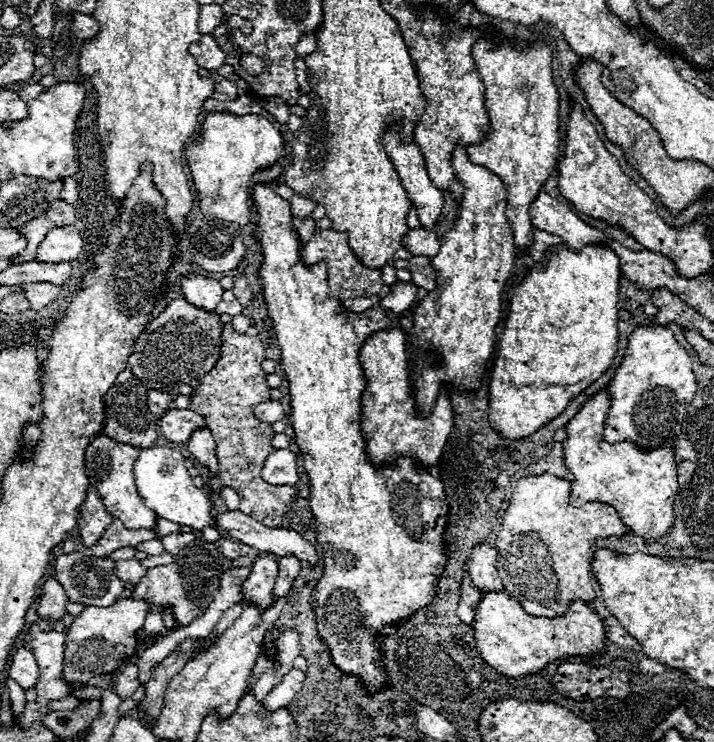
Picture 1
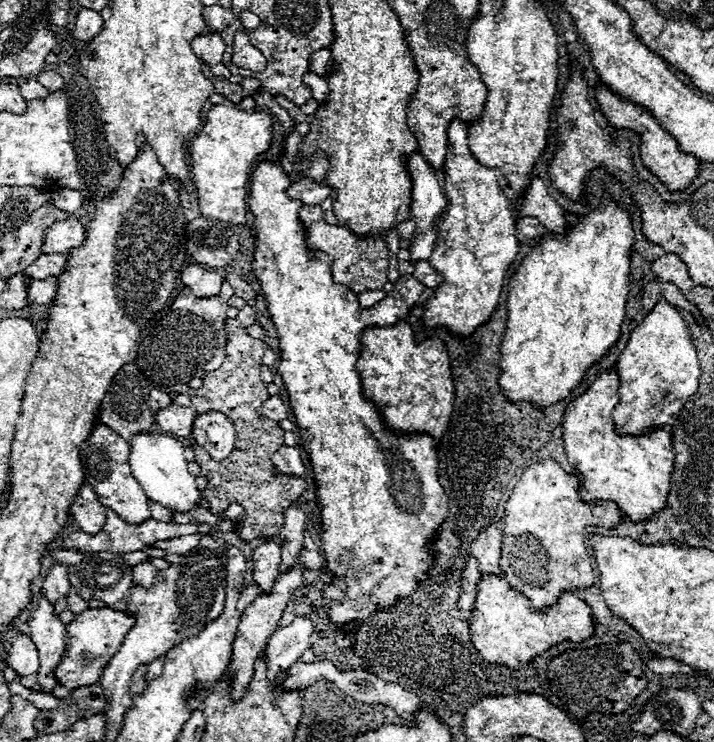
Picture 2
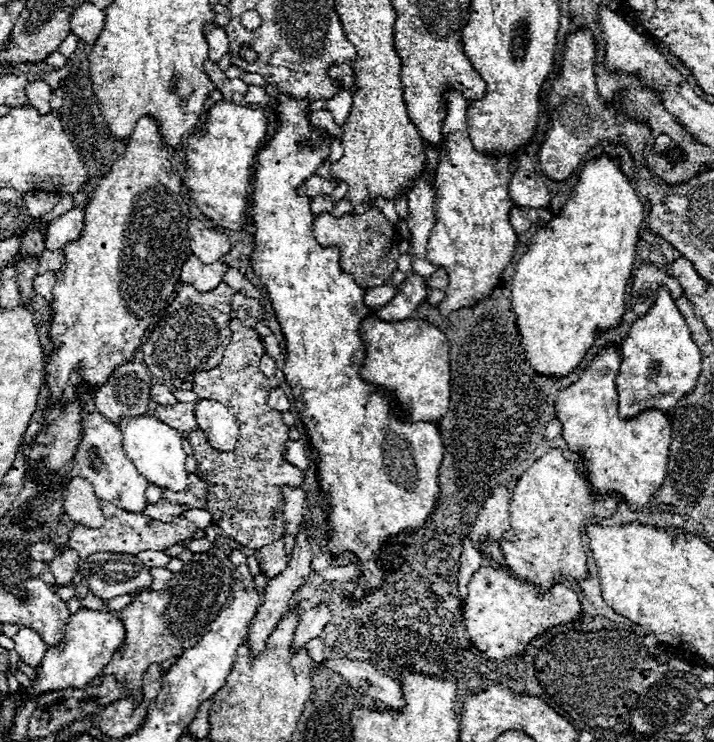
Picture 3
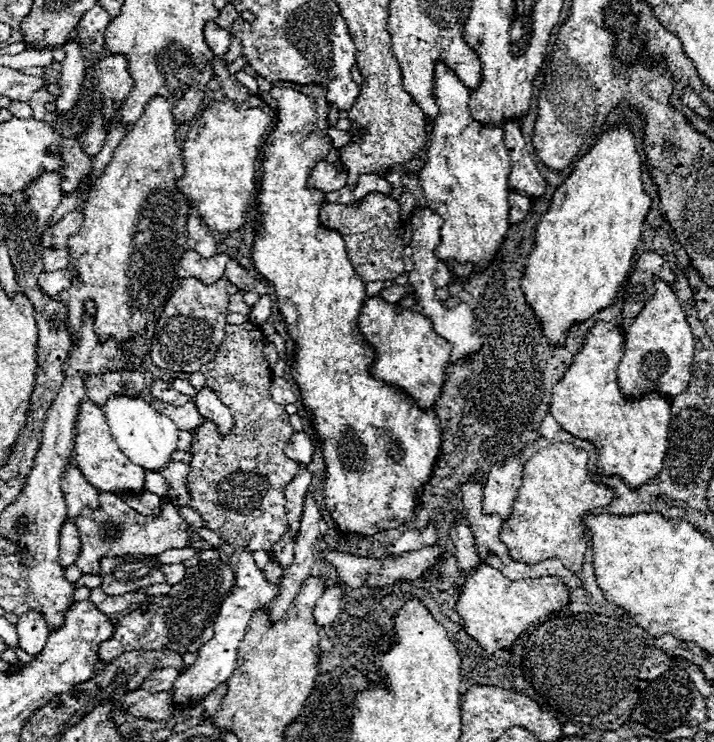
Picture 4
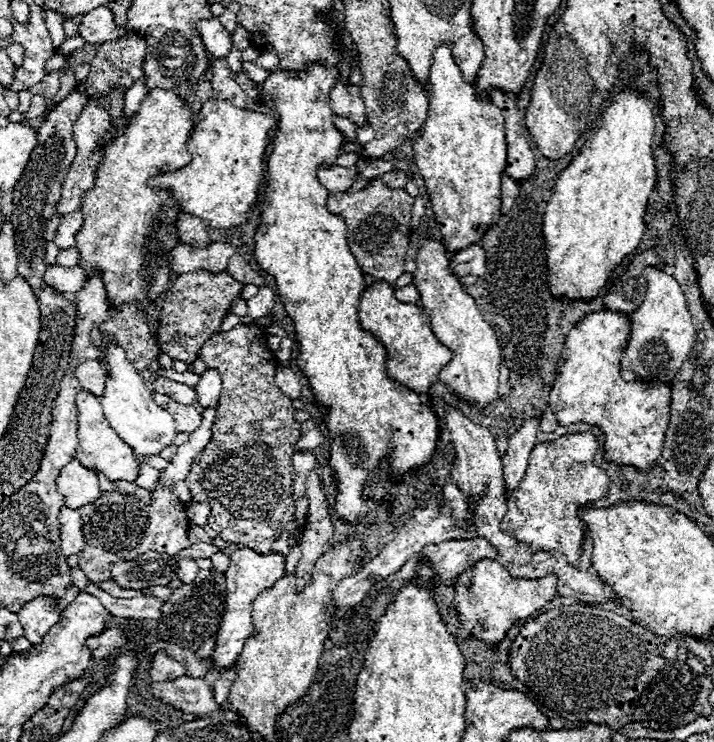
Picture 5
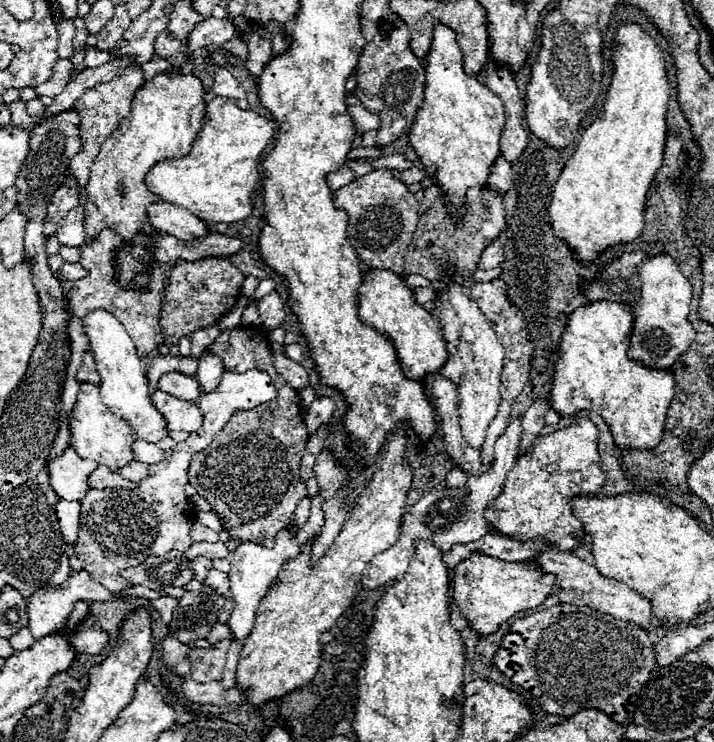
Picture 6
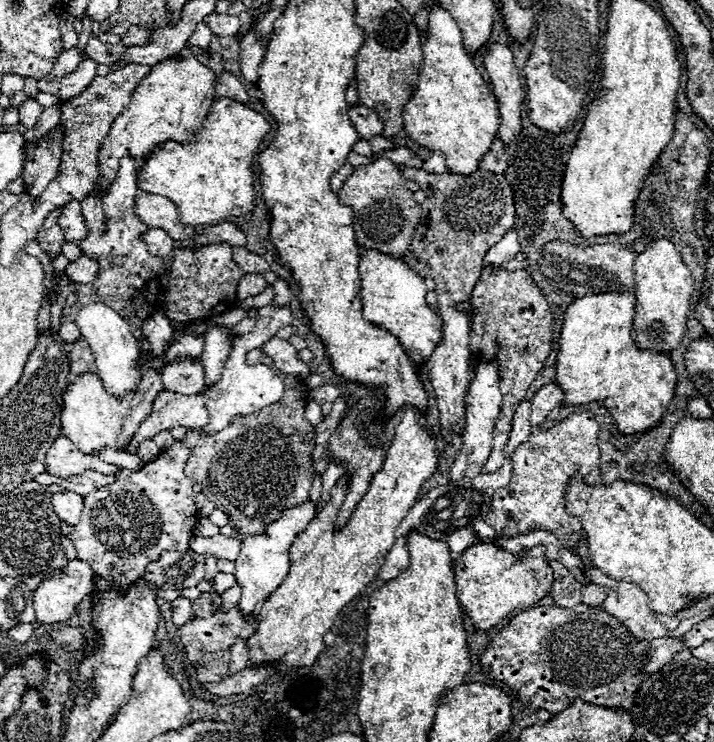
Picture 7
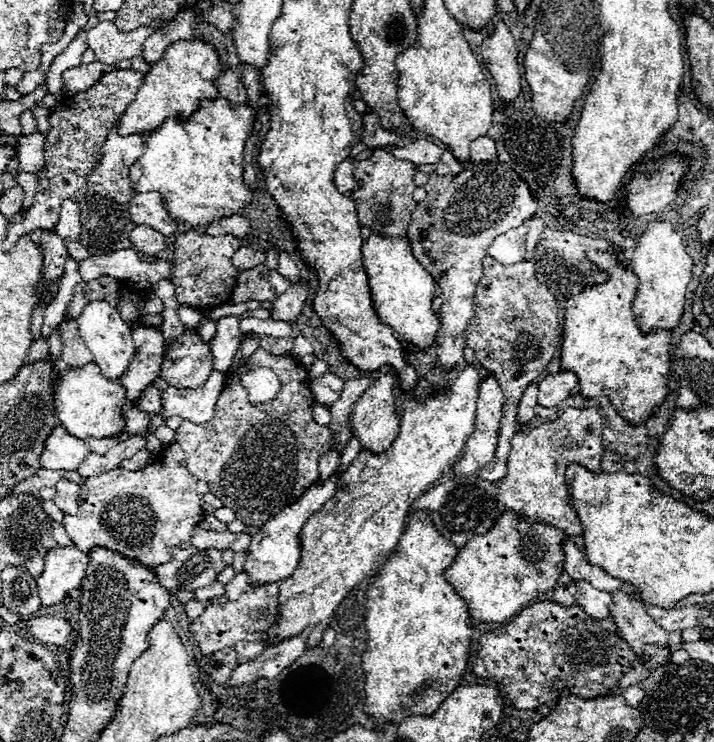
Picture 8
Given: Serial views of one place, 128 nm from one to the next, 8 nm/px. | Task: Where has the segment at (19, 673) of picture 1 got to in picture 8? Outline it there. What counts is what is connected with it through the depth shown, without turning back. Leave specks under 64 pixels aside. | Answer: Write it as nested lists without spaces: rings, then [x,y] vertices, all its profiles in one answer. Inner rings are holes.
[[[56,546],[50,554],[46,554],[44,572],[36,580],[36,590],[42,606],[62,604],[72,590],[82,586],[86,568],[88,556],[82,554],[76,546]],[[188,600],[188,602],[184,604],[184,610],[186,610],[186,616],[188,616],[190,622],[192,622],[194,618],[198,618],[198,614],[202,614],[204,608],[206,608],[206,606],[204,606],[202,602],[198,602],[198,600]]]

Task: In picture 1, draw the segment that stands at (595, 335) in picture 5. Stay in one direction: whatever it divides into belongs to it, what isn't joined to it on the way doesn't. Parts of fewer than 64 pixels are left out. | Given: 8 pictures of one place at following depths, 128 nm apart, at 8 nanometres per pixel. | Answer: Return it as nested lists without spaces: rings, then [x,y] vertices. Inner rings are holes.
[[[606,390],[590,398],[582,410],[568,422],[568,438],[564,446],[564,464],[574,476],[570,480],[570,504],[582,506],[586,502],[604,502],[616,508],[624,526],[640,538],[652,542],[662,538],[674,524],[674,498],[678,494],[676,458],[668,448],[644,452],[632,442],[624,440],[608,444],[602,440],[604,420],[608,416],[610,396]]]

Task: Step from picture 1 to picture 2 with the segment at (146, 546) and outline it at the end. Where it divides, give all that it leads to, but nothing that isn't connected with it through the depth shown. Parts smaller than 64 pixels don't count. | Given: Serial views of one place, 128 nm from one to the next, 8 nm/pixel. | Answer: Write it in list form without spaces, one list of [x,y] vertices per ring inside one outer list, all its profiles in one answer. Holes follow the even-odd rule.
[[[192,534],[192,536],[182,536],[182,538],[174,538],[174,540],[162,540],[162,542],[154,542],[152,548],[164,550],[166,554],[178,554],[182,556],[184,552],[188,552],[190,548],[194,548],[200,542],[200,534]]]

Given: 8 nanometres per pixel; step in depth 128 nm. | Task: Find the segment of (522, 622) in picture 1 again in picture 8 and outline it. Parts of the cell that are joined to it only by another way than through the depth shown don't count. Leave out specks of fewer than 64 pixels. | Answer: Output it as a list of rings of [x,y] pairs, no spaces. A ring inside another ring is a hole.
[[[504,512],[492,526],[490,534],[470,538],[456,560],[446,570],[446,580],[468,604],[476,622],[502,622],[520,612],[526,602],[536,600],[554,588],[562,574],[560,542],[566,534],[554,526],[528,524],[514,512]]]

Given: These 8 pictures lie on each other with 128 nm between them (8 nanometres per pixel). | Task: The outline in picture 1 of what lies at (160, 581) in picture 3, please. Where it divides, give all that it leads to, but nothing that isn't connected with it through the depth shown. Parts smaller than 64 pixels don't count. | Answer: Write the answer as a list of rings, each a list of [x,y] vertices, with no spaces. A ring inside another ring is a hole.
[[[134,558],[132,560],[118,560],[116,570],[114,570],[114,574],[118,574],[118,578],[122,582],[130,582],[130,584],[138,584],[144,572],[146,572],[146,568]]]

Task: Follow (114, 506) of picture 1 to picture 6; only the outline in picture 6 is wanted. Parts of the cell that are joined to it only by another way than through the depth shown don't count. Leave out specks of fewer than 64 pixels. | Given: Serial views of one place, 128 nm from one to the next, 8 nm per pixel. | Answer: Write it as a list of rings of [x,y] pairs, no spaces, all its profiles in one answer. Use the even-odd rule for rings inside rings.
[[[82,384],[76,400],[76,408],[72,412],[72,418],[68,418],[70,426],[70,436],[72,436],[72,448],[80,454],[84,460],[94,460],[98,464],[108,466],[112,472],[118,472],[120,468],[128,466],[134,460],[132,444],[134,444],[134,434],[128,428],[126,422],[116,418],[100,398],[100,388],[94,384]]]

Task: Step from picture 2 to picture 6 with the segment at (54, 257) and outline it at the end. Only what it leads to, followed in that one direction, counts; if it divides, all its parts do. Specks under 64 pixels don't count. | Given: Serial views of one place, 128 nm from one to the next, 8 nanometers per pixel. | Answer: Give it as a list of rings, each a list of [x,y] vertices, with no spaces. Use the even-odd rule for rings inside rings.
[[[62,246],[58,254],[64,258],[64,262],[70,262],[70,264],[76,264],[76,262],[80,262],[80,258],[82,258],[82,252],[80,252],[80,248],[74,248],[74,246],[66,246],[66,248]]]

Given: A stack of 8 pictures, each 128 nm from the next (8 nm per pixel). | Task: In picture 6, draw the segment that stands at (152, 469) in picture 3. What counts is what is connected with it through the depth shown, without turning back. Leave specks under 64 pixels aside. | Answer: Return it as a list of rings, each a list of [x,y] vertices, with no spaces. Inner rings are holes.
[[[94,310],[94,312],[86,314],[84,330],[90,340],[92,356],[96,360],[96,370],[102,378],[100,396],[102,396],[102,402],[108,406],[108,410],[112,410],[112,414],[116,414],[118,418],[126,420],[138,440],[156,444],[162,438],[166,438],[168,436],[166,420],[162,414],[158,414],[158,410],[150,402],[148,380],[146,380],[142,360],[138,358],[136,348],[128,336],[128,332],[124,330],[124,326],[110,312]]]

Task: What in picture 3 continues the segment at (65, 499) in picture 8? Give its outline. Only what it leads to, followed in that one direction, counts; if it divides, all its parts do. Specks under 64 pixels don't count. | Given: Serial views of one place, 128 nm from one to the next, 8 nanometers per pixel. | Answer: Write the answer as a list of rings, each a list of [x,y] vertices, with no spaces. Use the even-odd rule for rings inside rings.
[[[66,546],[66,548],[62,548],[62,554],[58,554],[50,562],[50,568],[52,568],[52,576],[54,576],[54,588],[68,586],[78,572],[78,554]]]

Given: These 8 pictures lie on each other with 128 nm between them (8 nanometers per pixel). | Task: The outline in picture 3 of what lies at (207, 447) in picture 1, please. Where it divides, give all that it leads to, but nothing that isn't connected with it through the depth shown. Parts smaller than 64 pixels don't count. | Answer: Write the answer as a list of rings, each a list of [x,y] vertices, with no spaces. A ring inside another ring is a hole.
[[[200,400],[196,404],[198,428],[206,434],[208,444],[218,452],[232,452],[238,442],[238,420],[220,402]]]

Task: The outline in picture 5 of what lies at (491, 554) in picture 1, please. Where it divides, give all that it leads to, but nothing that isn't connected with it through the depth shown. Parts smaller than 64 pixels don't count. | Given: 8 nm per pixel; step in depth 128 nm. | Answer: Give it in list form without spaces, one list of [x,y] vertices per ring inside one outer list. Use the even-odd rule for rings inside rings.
[[[526,420],[522,428],[518,428],[508,442],[508,450],[504,456],[500,456],[502,462],[502,476],[504,476],[504,492],[506,496],[516,490],[518,482],[524,478],[530,452],[536,444],[536,432],[538,432],[538,420]]]

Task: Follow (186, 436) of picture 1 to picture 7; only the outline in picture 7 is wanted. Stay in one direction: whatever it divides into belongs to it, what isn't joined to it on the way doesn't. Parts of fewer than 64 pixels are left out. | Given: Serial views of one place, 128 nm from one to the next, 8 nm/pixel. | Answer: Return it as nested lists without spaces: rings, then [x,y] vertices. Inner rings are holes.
[[[162,390],[152,404],[152,412],[130,440],[132,444],[126,448],[126,452],[134,454],[136,446],[144,438],[154,438],[162,430],[172,430],[176,426],[184,426],[188,430],[200,430],[206,424],[208,424],[208,412],[204,408],[204,394],[184,396]]]

